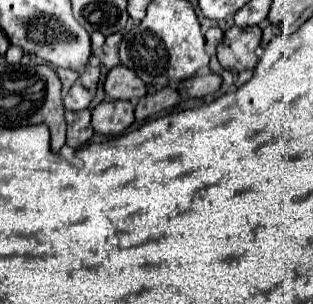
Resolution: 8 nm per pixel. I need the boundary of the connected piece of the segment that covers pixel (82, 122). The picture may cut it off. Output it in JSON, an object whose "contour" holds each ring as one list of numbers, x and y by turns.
{"contour":[[68,111,66,113,66,123,68,123,68,133,66,133,66,145,70,145,72,149,78,149,82,145,86,145,92,135,94,129,90,125,90,111]]}

